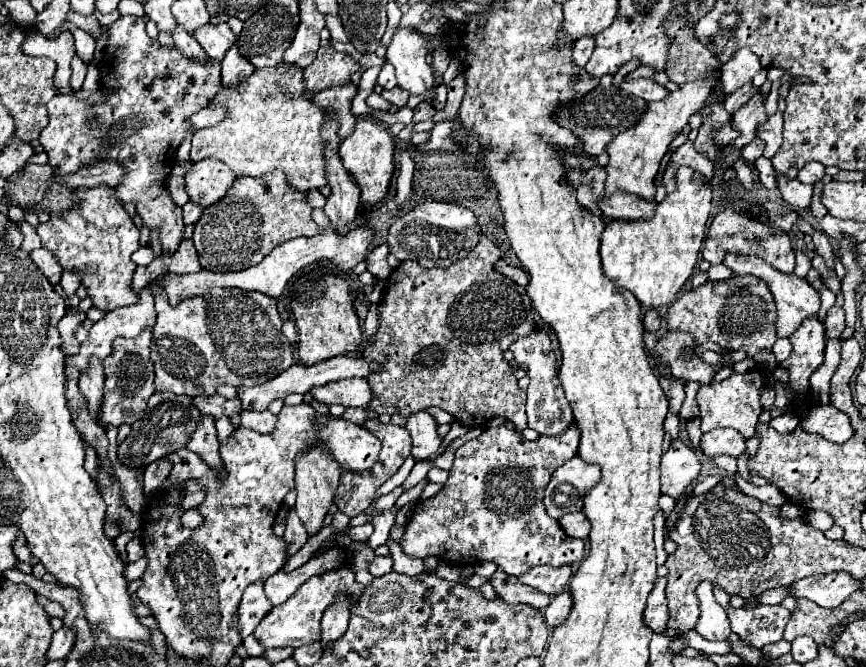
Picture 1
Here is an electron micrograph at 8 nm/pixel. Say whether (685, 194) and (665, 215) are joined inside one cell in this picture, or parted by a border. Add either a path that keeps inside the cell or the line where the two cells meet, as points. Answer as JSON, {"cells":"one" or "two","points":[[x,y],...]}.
{"cells":"one","points":[[679,205]]}

